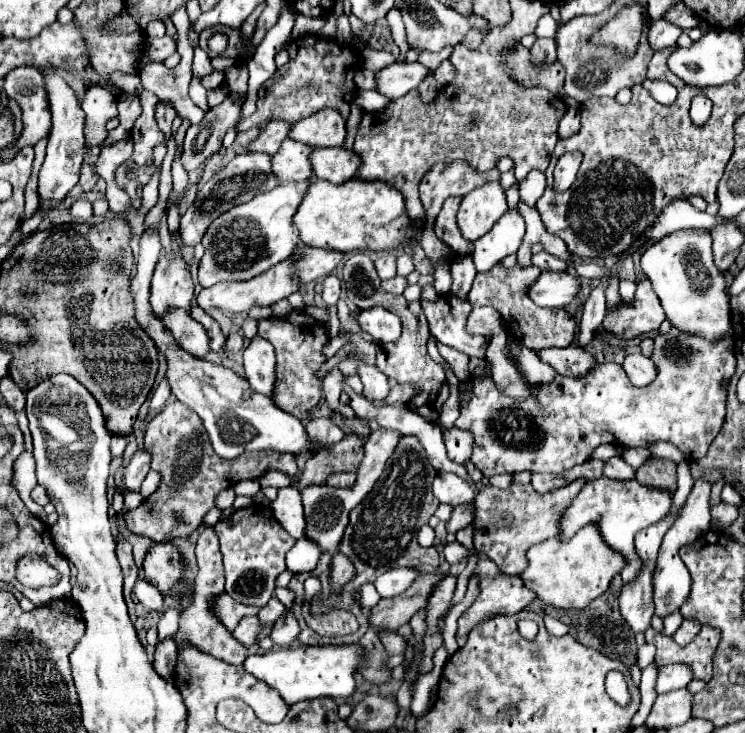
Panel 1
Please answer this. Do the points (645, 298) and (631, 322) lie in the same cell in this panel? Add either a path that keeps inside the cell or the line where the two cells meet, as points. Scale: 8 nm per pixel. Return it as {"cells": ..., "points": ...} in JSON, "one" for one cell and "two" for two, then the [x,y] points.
{"cells":"one","points":[[634,323]]}

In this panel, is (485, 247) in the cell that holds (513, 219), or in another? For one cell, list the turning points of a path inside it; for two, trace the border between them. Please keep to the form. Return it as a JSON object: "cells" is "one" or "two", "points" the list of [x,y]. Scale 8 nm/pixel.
{"cells":"one","points":[[490,246]]}

